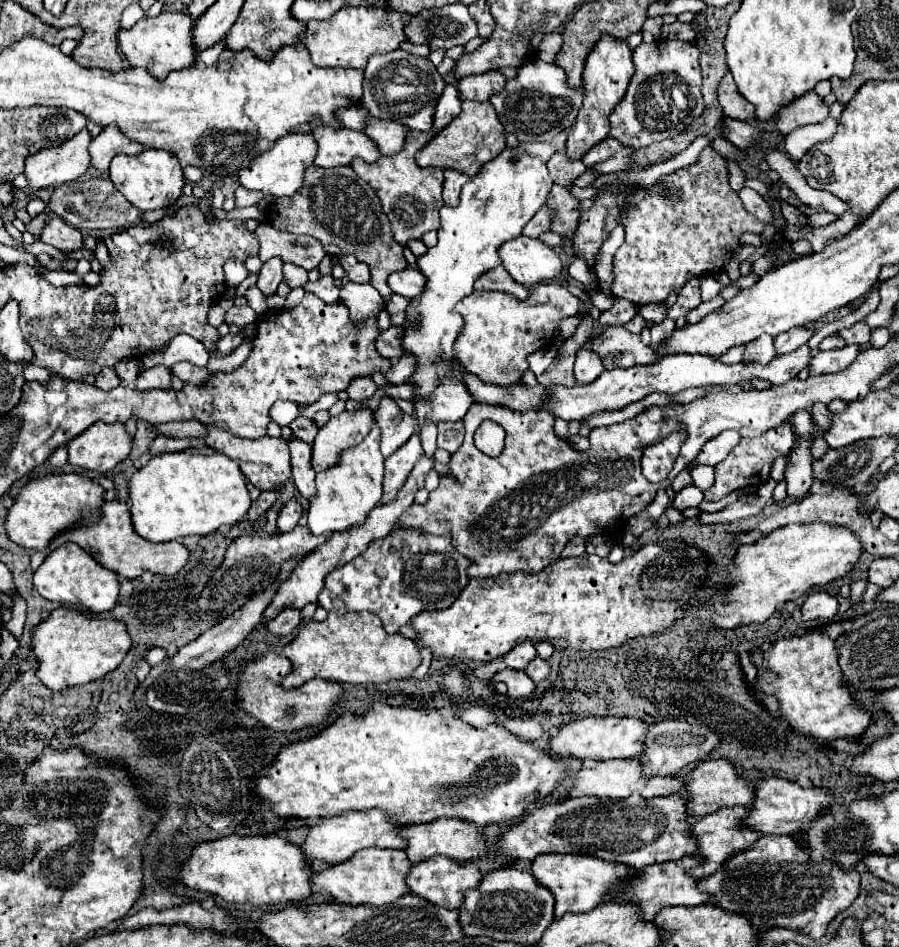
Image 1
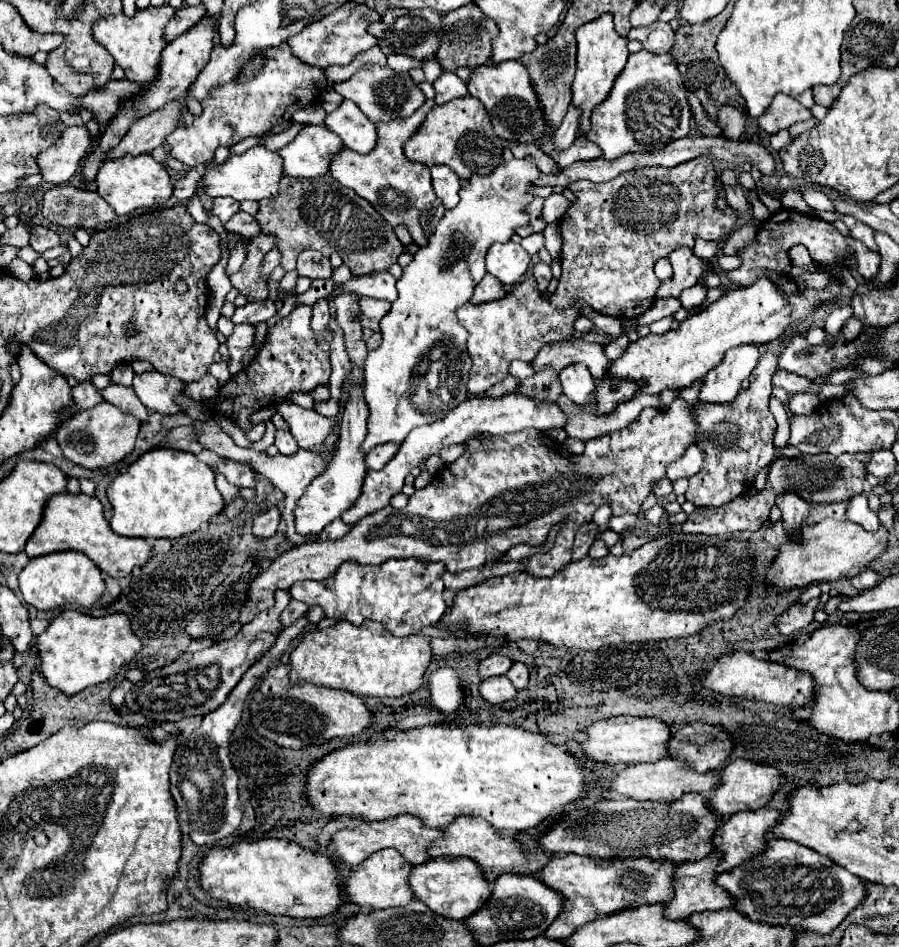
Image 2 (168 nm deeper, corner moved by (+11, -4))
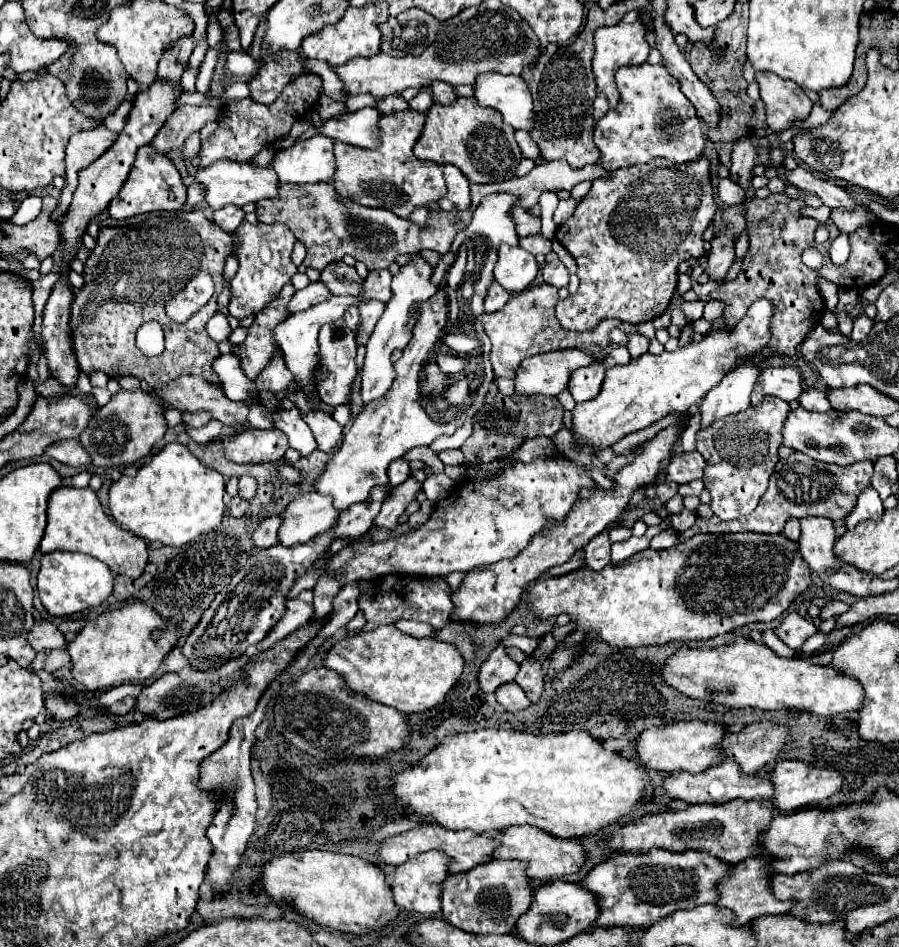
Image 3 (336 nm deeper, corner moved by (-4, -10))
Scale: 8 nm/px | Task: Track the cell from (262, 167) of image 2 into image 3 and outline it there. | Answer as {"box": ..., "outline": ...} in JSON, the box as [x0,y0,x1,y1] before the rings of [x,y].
{"box":[195,161,279,209],"outline":[[[215,161],[209,167],[201,167],[195,173],[195,181],[203,187],[205,201],[211,209],[221,209],[227,203],[243,207],[245,203],[257,203],[267,197],[275,197],[279,179],[275,179],[275,171],[271,167],[255,167],[251,163],[235,163],[235,161]]]}

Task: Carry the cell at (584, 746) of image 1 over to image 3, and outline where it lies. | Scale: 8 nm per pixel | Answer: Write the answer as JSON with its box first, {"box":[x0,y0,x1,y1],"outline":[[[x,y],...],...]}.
{"box":[637,721,727,773],"outline":[[[679,721],[667,727],[651,727],[637,737],[637,755],[645,767],[655,771],[699,773],[723,761],[725,755],[721,751],[719,741],[723,741],[725,733],[727,733],[725,725],[703,721]]]}

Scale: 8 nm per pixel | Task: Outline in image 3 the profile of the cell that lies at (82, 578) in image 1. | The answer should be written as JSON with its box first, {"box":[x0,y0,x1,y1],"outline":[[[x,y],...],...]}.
{"box":[37,551,113,617],"outline":[[[53,551],[41,557],[37,589],[47,613],[53,617],[65,617],[101,605],[113,591],[113,573],[109,571],[107,565],[103,565],[91,555]]]}

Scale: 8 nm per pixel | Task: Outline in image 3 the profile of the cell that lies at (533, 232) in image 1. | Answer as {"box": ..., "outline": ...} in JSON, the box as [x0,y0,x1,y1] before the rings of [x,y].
{"box":[519,235,551,255],"outline":[[[529,235],[525,239],[519,239],[519,247],[527,249],[533,255],[539,255],[539,253],[547,255],[547,253],[551,253],[551,241],[545,239],[543,235]]]}

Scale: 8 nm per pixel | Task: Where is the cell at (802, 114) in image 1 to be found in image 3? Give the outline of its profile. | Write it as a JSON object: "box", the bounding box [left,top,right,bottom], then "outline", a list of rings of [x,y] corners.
{"box":[755,71,813,133],"outline":[[[757,71],[755,79],[765,103],[767,125],[775,133],[789,129],[795,119],[803,119],[809,115],[813,103],[799,85],[789,79],[781,79],[771,71]]]}

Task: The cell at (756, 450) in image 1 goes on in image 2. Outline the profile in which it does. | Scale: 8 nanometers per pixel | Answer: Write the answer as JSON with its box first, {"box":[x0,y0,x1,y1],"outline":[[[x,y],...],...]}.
{"box":[686,351,778,507],"outline":[[[764,351],[760,363],[750,375],[750,387],[740,391],[740,395],[726,405],[714,403],[698,403],[694,409],[696,423],[700,425],[696,435],[696,445],[704,451],[704,465],[690,479],[690,487],[686,491],[686,499],[696,507],[718,507],[746,493],[756,473],[770,465],[776,457],[772,439],[776,433],[774,415],[768,409],[768,399],[772,393],[772,375],[776,373],[778,357],[770,351]]]}

